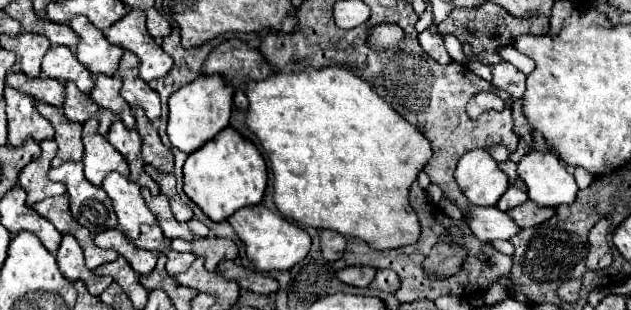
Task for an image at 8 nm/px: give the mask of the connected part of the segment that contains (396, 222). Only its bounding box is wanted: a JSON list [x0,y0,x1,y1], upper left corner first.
[247,68,429,250]

